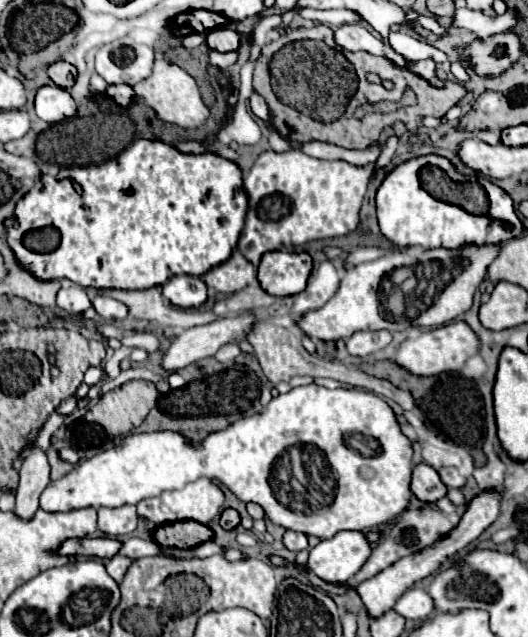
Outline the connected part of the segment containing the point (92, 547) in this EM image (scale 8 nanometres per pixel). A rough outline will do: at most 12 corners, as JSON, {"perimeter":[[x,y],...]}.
{"perimeter":[[68,539],[60,555],[114,557],[122,541],[110,539]]}

